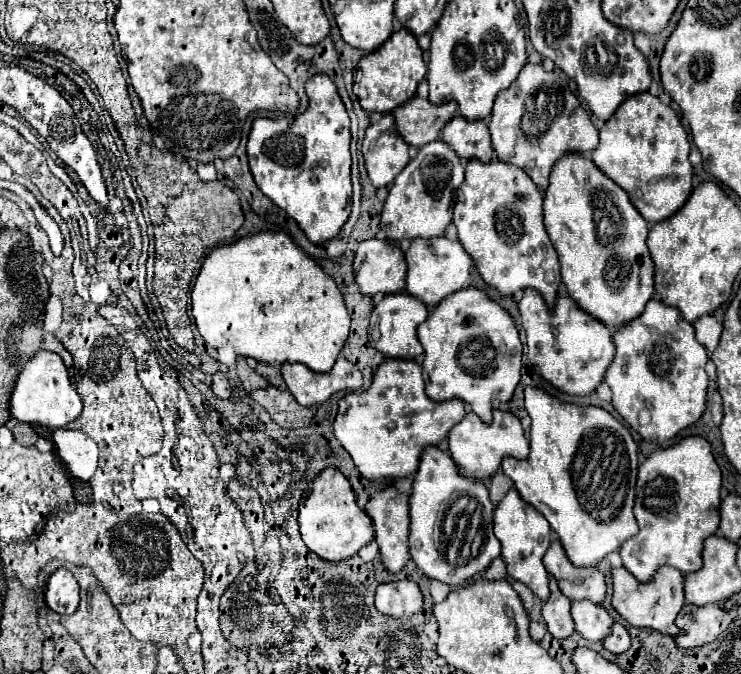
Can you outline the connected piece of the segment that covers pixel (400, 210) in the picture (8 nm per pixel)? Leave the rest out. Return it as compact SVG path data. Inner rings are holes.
M434 140L418 150L416 158L396 176L390 186L390 194L384 202L380 214L380 226L386 228L388 242L416 240L416 238L438 238L446 234L448 224L452 222L452 206L456 202L456 190L464 182L464 166L454 150L442 140Z

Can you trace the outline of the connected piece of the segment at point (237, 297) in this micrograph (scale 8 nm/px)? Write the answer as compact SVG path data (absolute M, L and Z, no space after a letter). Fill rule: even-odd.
M264 230L264 232L258 232L258 234L242 236L240 240L232 242L232 244L216 246L216 250L212 250L206 256L206 260L204 260L200 272L198 272L198 278L194 282L190 298L192 298L192 314L194 314L194 320L196 320L198 332L202 334L202 338L210 346L214 346L214 348L232 346L240 356L250 356L250 358L254 358L258 362L278 362L278 364L282 364L282 362L300 362L300 364L306 364L314 372L328 372L334 366L334 362L336 362L336 358L338 358L338 354L340 354L340 350L342 350L342 346L344 346L344 342L348 338L348 330L350 330L350 316L346 312L344 298L342 298L336 282L312 258L308 258L302 252L302 248L298 248L294 244L294 240L282 230L280 232Z

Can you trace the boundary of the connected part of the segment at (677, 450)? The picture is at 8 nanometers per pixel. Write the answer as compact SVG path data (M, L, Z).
M688 436L670 448L656 450L654 454L650 454L648 460L638 468L634 516L638 520L640 530L620 548L624 568L642 584L652 580L652 576L662 566L678 568L684 574L698 572L702 568L704 540L716 534L720 526L720 502L722 502L720 484L722 484L722 472L712 456L710 444L702 436Z

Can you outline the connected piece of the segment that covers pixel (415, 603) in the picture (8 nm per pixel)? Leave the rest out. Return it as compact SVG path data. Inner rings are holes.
M400 580L390 584L378 584L376 608L386 616L412 616L422 610L422 592L416 582Z

